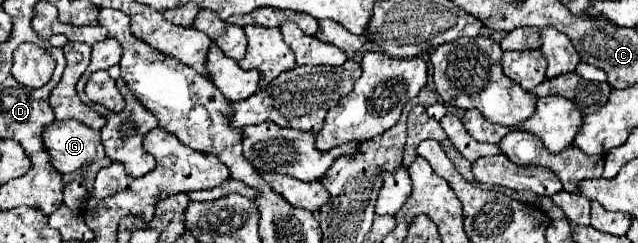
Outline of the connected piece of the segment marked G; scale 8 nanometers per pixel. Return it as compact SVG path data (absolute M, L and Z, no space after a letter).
M55 120L43 130L43 146L57 172L69 174L105 158L101 134L79 120Z

